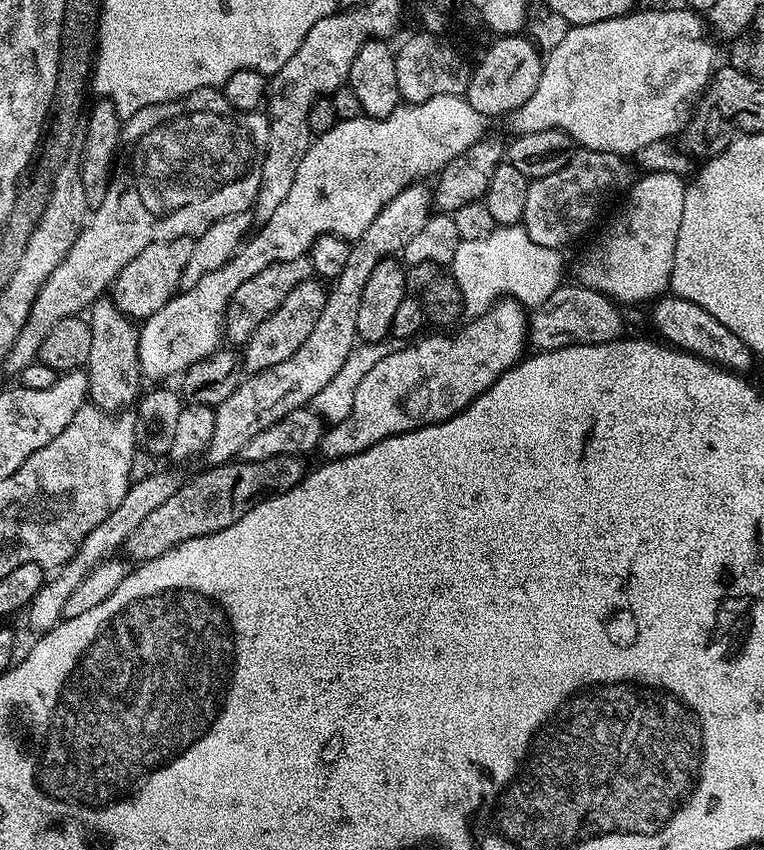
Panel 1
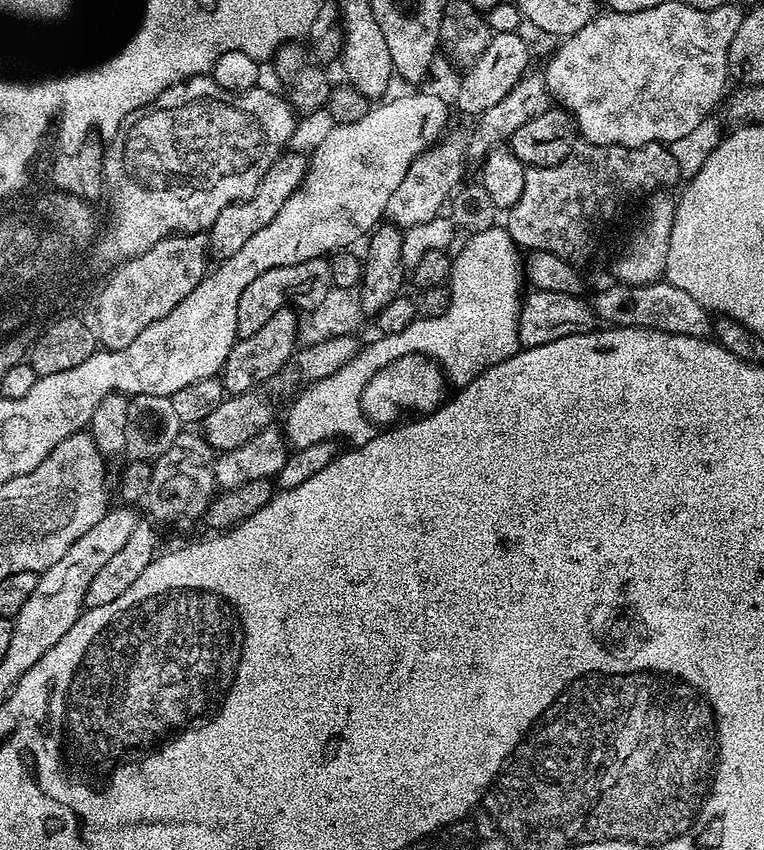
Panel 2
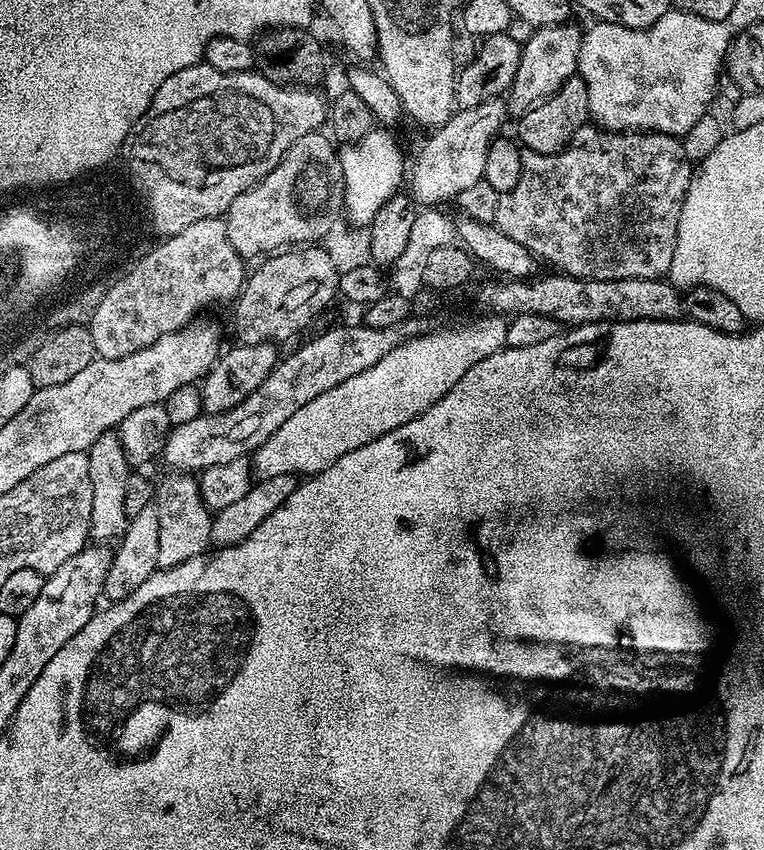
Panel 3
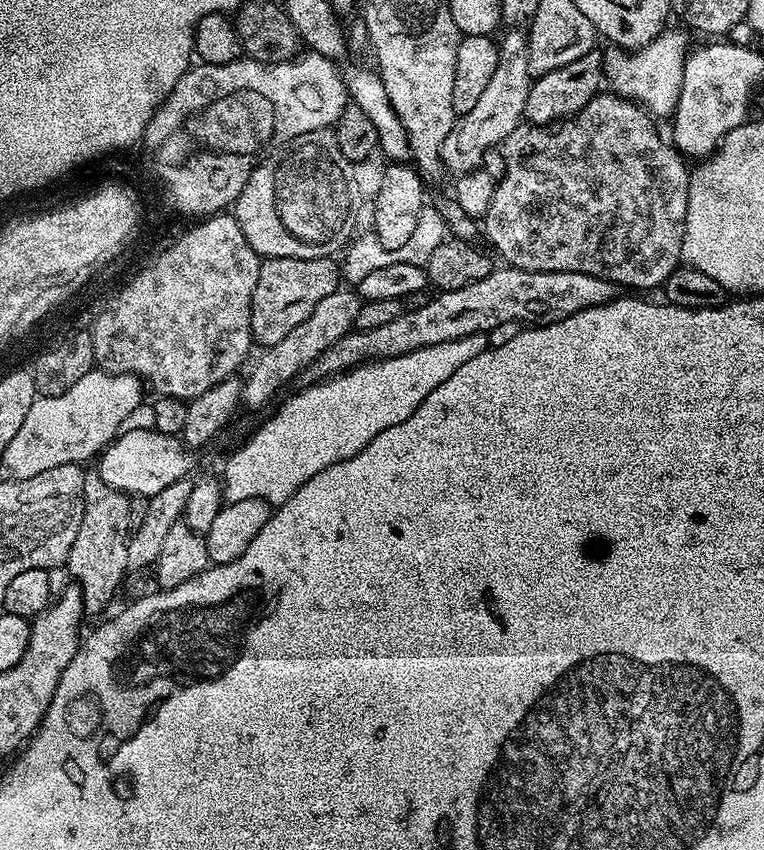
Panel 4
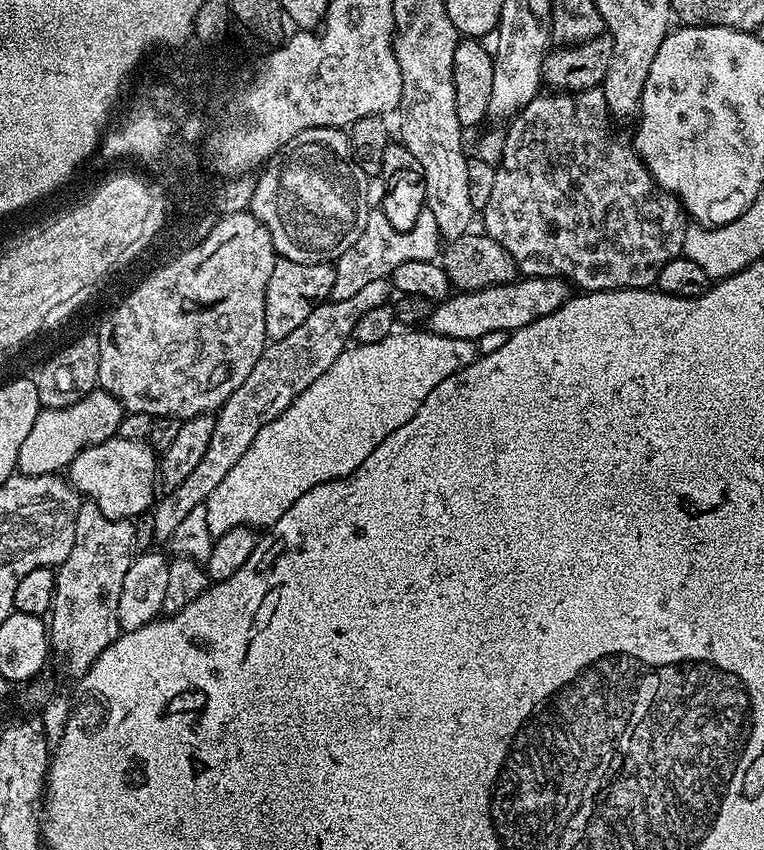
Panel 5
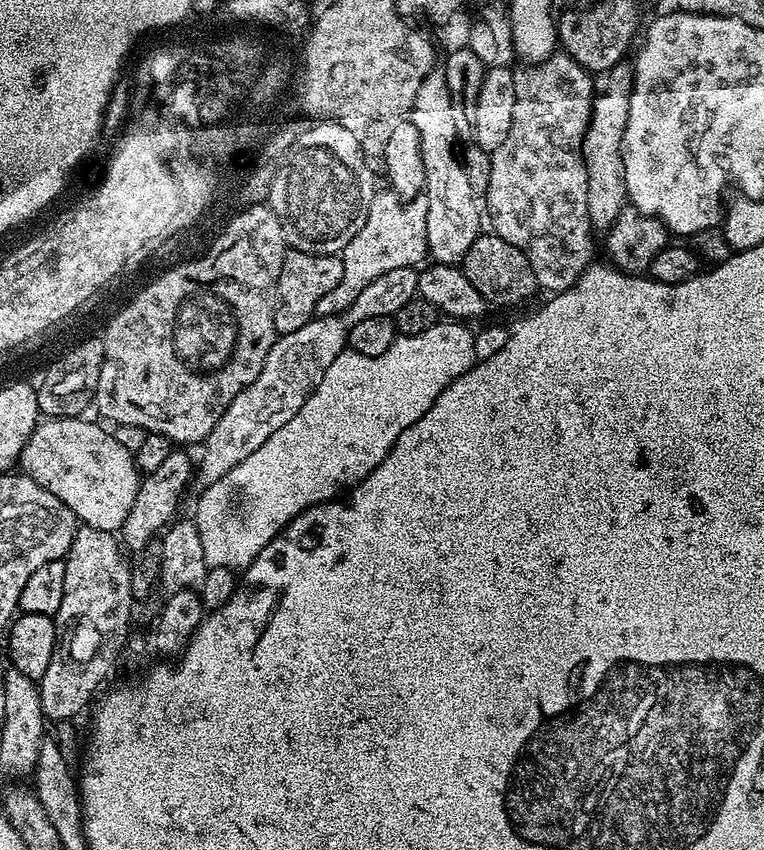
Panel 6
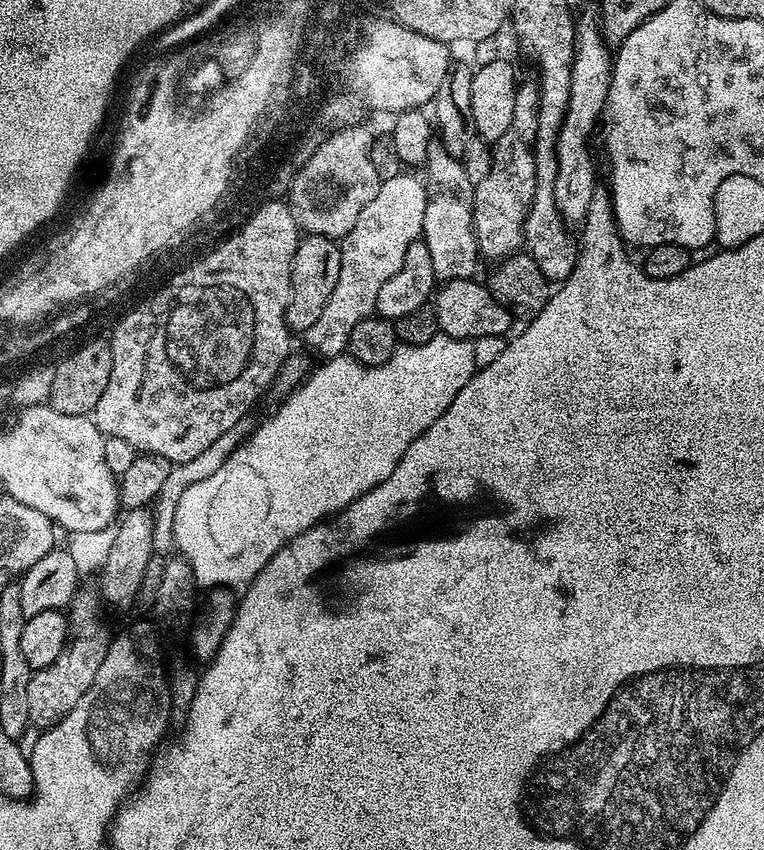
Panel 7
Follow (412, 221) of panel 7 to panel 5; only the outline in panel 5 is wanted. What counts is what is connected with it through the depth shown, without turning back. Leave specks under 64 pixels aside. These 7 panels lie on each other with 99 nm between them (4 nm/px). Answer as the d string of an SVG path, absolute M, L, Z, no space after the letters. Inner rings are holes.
M427 206L422 210L422 214L418 214L418 222L414 222L410 231L395 233L392 239L396 240L384 240L384 236L391 237L392 235L392 228L385 222L384 215L378 210L369 211L366 236L367 239L372 239L372 253L365 260L356 256L366 246L365 241L361 239L354 242L354 246L350 250L346 250L346 254L342 254L336 259L334 262L336 277L334 278L331 299L350 298L350 294L354 294L356 288L366 286L366 282L391 277L392 271L398 266L402 266L402 262L436 260L442 248L442 237L438 230L438 222L434 222L434 214L430 214Z

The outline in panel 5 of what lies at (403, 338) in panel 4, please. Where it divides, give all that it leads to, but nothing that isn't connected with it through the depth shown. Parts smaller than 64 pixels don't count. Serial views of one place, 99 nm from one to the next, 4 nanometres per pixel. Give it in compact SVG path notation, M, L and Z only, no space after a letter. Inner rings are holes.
M524 276L509 284L490 286L477 292L457 291L433 307L432 313L426 317L426 328L433 336L474 341L494 330L511 334L538 318L546 318L546 314L554 314L558 306L570 299L568 288L569 281L559 276Z

